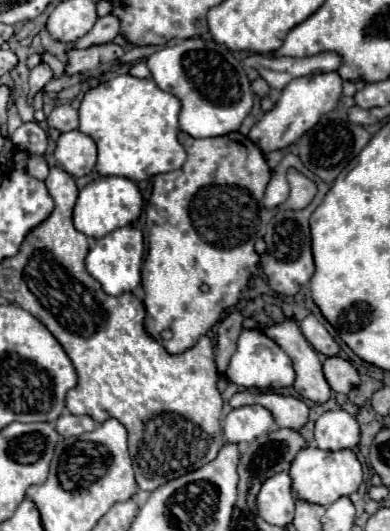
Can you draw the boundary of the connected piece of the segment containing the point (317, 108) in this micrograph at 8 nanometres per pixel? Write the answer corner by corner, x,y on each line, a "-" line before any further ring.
318,73
298,77
290,81
290,85
286,85
286,89
280,93
278,105
262,115
262,119
254,125
248,137
262,149
262,153
268,153
272,149
284,149
292,145
298,137
302,137
302,133
312,129
318,123
320,115
330,113
338,105
340,95
342,95
342,79
338,77
338,73

